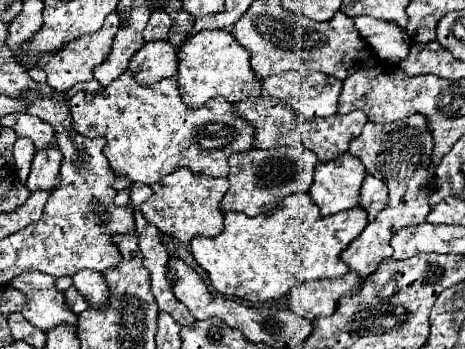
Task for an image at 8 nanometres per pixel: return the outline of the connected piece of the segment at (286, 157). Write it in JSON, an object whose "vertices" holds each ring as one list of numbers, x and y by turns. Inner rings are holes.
{"vertices":[[273,148,273,150,249,150,241,154,233,154,229,158,229,190,221,200,221,212,227,214,231,210,245,212,249,216,263,214,279,204,281,198,293,192,307,192,309,182,313,182,313,168,317,164,317,156,305,148]]}

